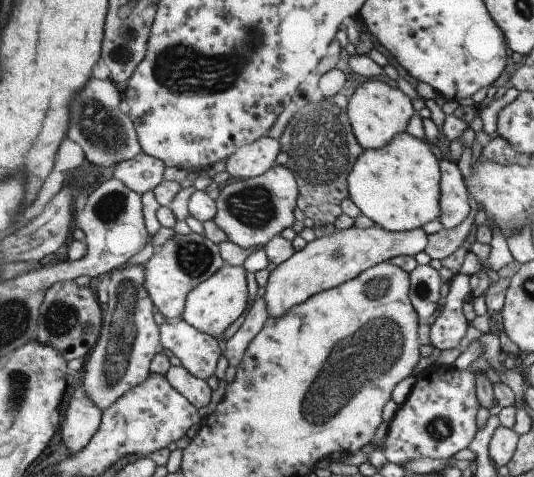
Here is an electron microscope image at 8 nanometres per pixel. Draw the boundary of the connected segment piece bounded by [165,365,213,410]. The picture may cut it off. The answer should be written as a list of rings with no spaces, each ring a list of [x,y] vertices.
[[[182,365],[177,367],[171,366],[165,377],[198,410],[210,404],[213,392],[210,386],[208,386],[206,381],[200,380],[193,374],[190,374]]]

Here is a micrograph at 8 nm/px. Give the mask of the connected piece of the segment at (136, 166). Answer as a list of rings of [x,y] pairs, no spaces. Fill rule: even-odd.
[[[141,152],[129,161],[118,163],[114,168],[114,177],[142,196],[164,180],[164,169],[164,162]]]

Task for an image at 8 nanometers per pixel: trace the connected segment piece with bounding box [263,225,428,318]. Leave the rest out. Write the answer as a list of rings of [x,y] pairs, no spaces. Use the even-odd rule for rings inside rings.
[[[380,226],[371,228],[355,228],[332,231],[314,241],[308,242],[304,250],[294,252],[286,262],[282,262],[271,272],[264,302],[270,318],[284,318],[302,302],[326,290],[341,286],[344,282],[353,280],[358,274],[376,264],[390,261],[401,255],[414,257],[428,246],[428,234],[422,228],[408,232],[386,231]]]

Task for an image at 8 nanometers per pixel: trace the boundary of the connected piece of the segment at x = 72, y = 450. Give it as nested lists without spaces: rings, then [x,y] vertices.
[[[86,395],[72,397],[61,424],[61,442],[70,456],[78,454],[93,437],[101,423],[101,410]]]

